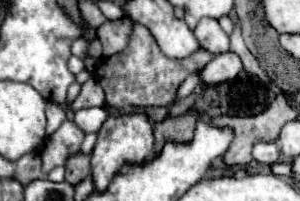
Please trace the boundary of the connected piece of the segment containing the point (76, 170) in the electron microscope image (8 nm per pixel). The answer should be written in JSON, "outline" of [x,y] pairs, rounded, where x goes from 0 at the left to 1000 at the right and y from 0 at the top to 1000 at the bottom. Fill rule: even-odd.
{"outline":[[[260,761],[253,781],[233,781],[220,811],[220,900],[233,920],[260,920],[273,891],[300,871],[300,781]]]}

